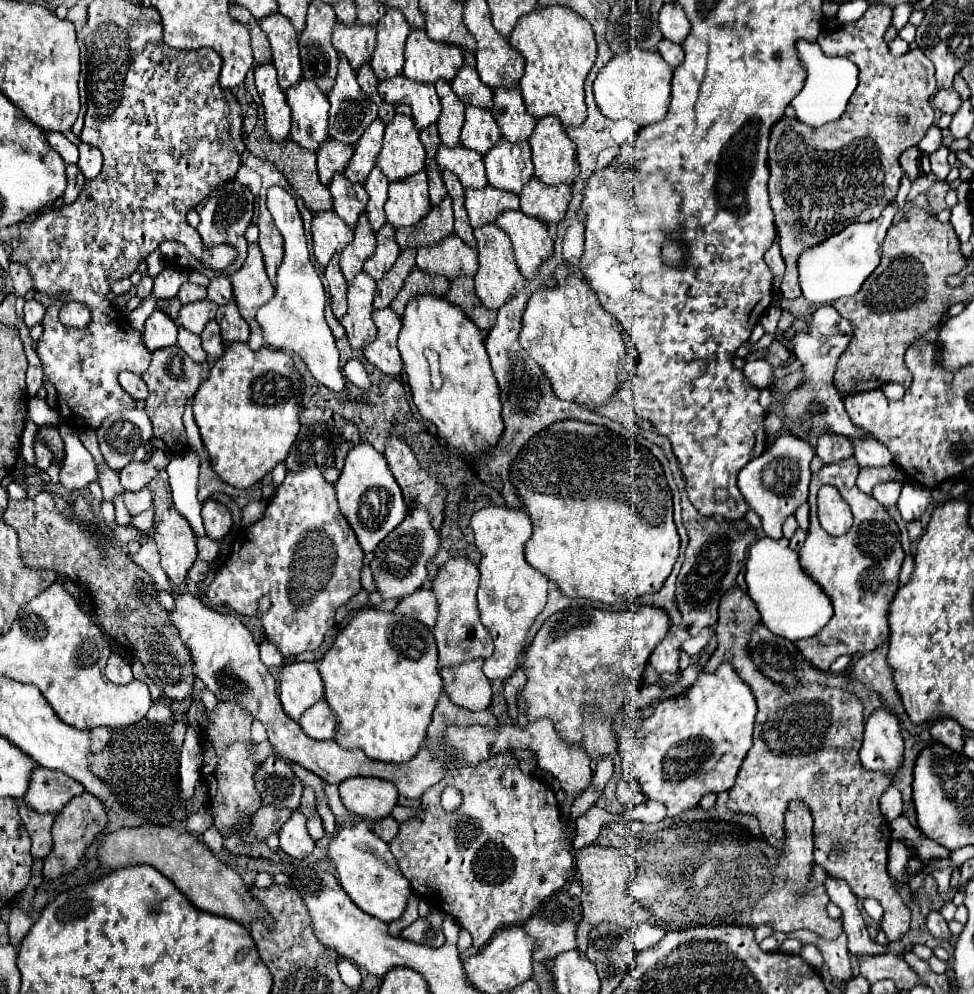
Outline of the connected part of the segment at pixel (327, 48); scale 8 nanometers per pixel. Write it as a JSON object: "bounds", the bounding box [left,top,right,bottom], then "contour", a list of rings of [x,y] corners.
{"bounds":[299,1,337,93],"contour":[[[311,1],[307,11],[307,25],[299,35],[303,77],[311,79],[321,93],[329,93],[337,77],[337,51],[331,45],[335,25],[335,11],[323,1]]]}

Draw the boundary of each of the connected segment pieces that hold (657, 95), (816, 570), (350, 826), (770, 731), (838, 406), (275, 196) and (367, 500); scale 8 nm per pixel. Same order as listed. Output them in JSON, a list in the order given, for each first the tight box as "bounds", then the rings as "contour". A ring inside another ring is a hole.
[{"bounds":[593,49,673,127],"contour":[[[629,49],[621,55],[615,55],[599,71],[593,83],[595,103],[601,113],[611,121],[633,119],[641,127],[661,121],[671,103],[671,75],[673,69],[663,61],[661,55],[643,49]]]},{"bounds":[797,457,903,671],"contour":[[[855,457],[839,461],[835,465],[823,467],[811,477],[809,485],[809,505],[811,505],[811,527],[807,539],[799,551],[799,563],[833,603],[833,617],[821,633],[797,641],[801,655],[821,671],[829,671],[829,665],[841,655],[863,655],[875,651],[889,639],[889,603],[899,587],[899,571],[903,565],[903,547],[899,525],[889,517],[881,503],[873,501],[857,489],[855,479],[859,473]],[[821,485],[835,485],[841,497],[849,503],[853,513],[853,527],[841,535],[833,537],[819,527],[817,519],[817,491]]]},{"bounds":[327,821,411,923],"contour":[[[347,821],[339,825],[337,833],[329,841],[327,855],[339,873],[341,887],[359,909],[385,923],[395,921],[403,915],[407,899],[411,895],[411,885],[407,879],[403,879],[397,867],[397,859],[389,851],[387,843],[381,841],[381,837],[377,837],[365,821]]]},{"bounds":[703,587,911,941],"contour":[[[741,587],[731,589],[725,593],[719,605],[719,623],[717,623],[717,649],[705,663],[703,671],[715,671],[723,661],[731,663],[737,675],[749,685],[757,701],[757,717],[755,717],[755,733],[753,733],[753,747],[747,759],[737,773],[737,781],[729,791],[727,809],[733,813],[751,815],[759,821],[763,839],[777,851],[782,853],[785,845],[784,815],[791,801],[803,801],[813,817],[813,865],[821,865],[829,877],[843,879],[851,887],[857,897],[873,897],[885,909],[881,917],[881,929],[885,931],[889,941],[901,941],[903,935],[909,931],[911,925],[911,911],[903,903],[901,895],[897,893],[897,885],[887,873],[887,849],[891,841],[891,829],[885,815],[879,811],[879,797],[887,791],[889,777],[883,773],[867,771],[859,761],[859,749],[863,741],[863,703],[855,693],[837,689],[837,687],[823,687],[819,683],[799,683],[797,689],[781,689],[781,685],[773,685],[767,677],[753,665],[749,653],[749,635],[759,621],[759,613],[753,601]]]},{"bounds":[781,305,871,439],"contour":[[[825,305],[825,307],[819,307],[813,313],[813,319],[809,321],[807,331],[797,333],[793,337],[793,341],[791,341],[793,349],[791,351],[793,351],[793,357],[803,363],[805,383],[799,389],[795,389],[789,397],[783,399],[783,411],[781,411],[783,421],[793,423],[793,425],[809,421],[817,431],[841,433],[849,439],[853,439],[853,437],[861,437],[861,439],[871,437],[869,433],[865,433],[865,431],[861,431],[853,425],[853,421],[845,413],[843,399],[833,385],[833,373],[835,373],[837,359],[847,349],[847,345],[851,341],[851,335],[853,335],[853,325],[845,317],[841,317],[835,311],[833,305]]]},{"bounds":[257,187,345,392],"contour":[[[269,187],[267,189],[267,209],[271,211],[275,225],[283,237],[283,263],[277,269],[277,285],[275,295],[257,311],[257,323],[263,329],[263,339],[267,347],[293,351],[297,353],[313,373],[313,377],[329,387],[334,392],[341,392],[345,388],[345,377],[340,371],[340,355],[335,337],[327,327],[323,309],[327,303],[327,295],[323,283],[309,259],[307,239],[303,233],[303,221],[297,211],[295,199],[283,187]]]},{"bounds":[335,443,407,553],"contour":[[[359,443],[349,451],[345,467],[335,481],[335,491],[339,509],[355,531],[359,547],[365,553],[371,553],[407,515],[407,505],[401,497],[401,489],[395,477],[389,473],[385,457],[379,455],[369,443]]]}]

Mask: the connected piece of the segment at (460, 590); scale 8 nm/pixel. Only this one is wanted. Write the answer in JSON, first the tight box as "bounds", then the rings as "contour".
{"bounds":[431,559,493,667],"contour":[[[449,559],[445,565],[439,567],[437,577],[433,579],[431,591],[435,593],[439,605],[433,637],[437,643],[441,667],[453,667],[479,657],[487,659],[493,653],[493,639],[479,621],[479,611],[475,601],[477,585],[479,585],[479,569],[469,559]]]}

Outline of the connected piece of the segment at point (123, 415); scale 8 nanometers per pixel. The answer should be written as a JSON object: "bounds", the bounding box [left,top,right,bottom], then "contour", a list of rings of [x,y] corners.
{"bounds":[97,409,151,471],"contour":[[[141,409],[111,413],[97,429],[101,455],[113,471],[131,461],[143,461],[151,435],[151,421]]]}

